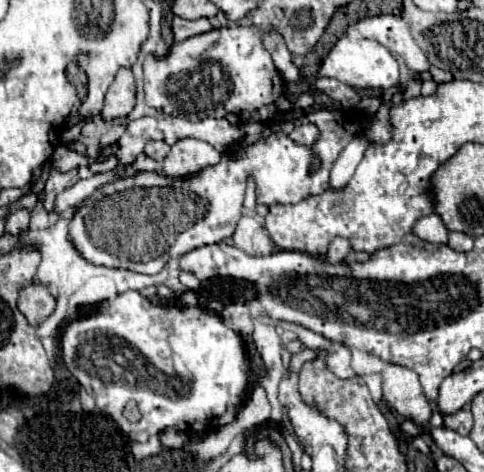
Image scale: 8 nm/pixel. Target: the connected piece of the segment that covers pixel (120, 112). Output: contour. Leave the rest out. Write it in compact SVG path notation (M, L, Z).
M120 68L114 84L106 92L102 116L106 120L126 118L136 106L136 82L130 68Z

